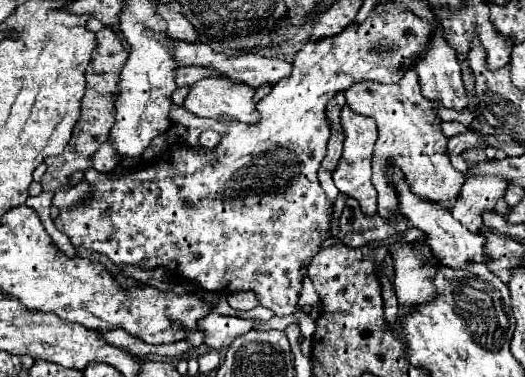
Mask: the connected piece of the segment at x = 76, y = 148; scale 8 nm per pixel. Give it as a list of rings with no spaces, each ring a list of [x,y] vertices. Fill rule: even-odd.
[[[104,27],[96,33],[96,49],[92,53],[92,61],[86,69],[86,93],[82,97],[82,109],[80,109],[80,119],[78,125],[74,125],[74,133],[70,143],[66,145],[64,153],[58,157],[48,157],[46,165],[48,171],[44,173],[40,185],[42,191],[60,191],[60,189],[70,189],[68,187],[68,177],[74,171],[86,171],[92,167],[92,157],[96,149],[108,139],[110,127],[114,125],[114,95],[118,93],[118,73],[122,71],[122,65],[126,63],[126,49],[120,41],[120,37]]]

